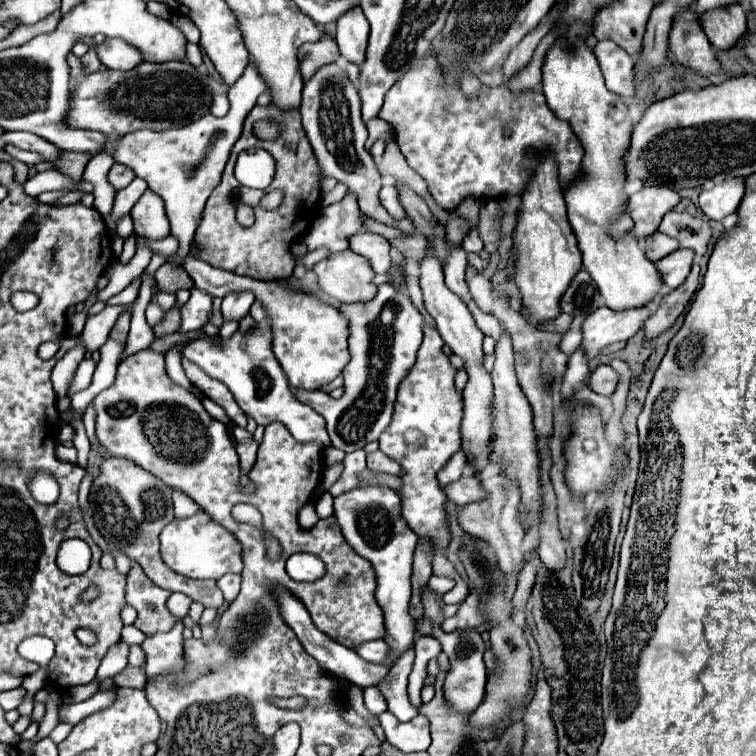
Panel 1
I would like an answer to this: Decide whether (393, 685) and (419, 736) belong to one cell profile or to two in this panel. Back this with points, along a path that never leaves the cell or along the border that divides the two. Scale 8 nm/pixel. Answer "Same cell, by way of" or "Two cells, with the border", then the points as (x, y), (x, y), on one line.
Two cells, with the border (387, 711), (389, 711), (389, 713), (392, 713), (395, 717), (397, 717), (399, 721), (402, 722), (411, 721), (414, 717), (420, 714)

